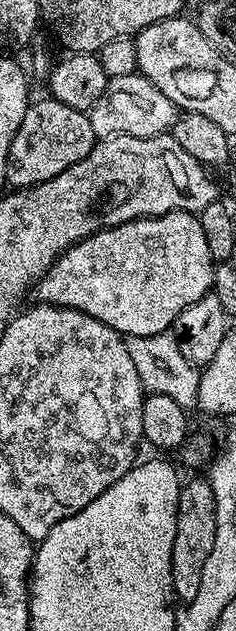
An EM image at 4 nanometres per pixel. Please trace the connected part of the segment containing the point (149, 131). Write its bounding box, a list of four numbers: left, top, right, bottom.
[88,74,176,138]

